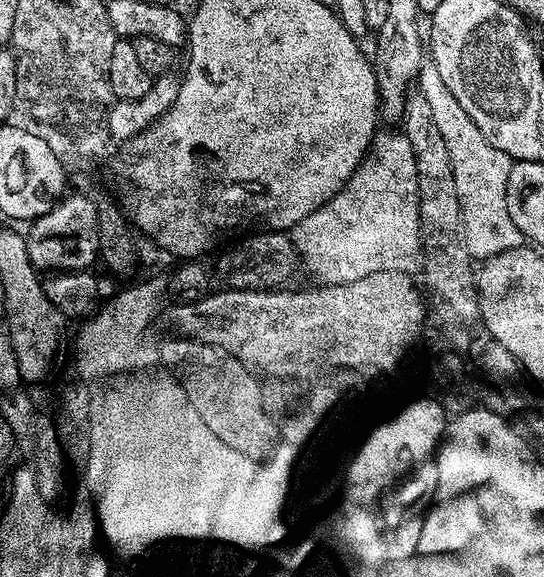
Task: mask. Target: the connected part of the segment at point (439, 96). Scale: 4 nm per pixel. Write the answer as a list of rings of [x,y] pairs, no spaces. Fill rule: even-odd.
[[[432,63],[420,65],[419,83],[424,83],[422,93],[430,102],[435,123],[446,140],[453,164],[454,181],[458,188],[458,200],[461,203],[462,221],[466,228],[466,250],[476,262],[489,260],[503,252],[514,251],[525,243],[524,235],[514,226],[514,218],[510,218],[510,209],[506,206],[506,182],[514,171],[514,162],[498,146],[491,144],[474,126],[470,114],[462,110],[458,98],[450,94],[446,82],[442,82],[442,74]]]

